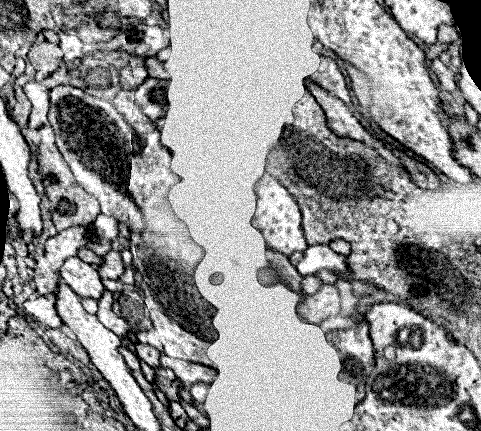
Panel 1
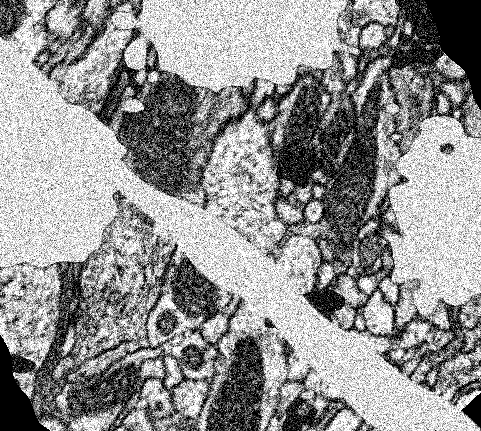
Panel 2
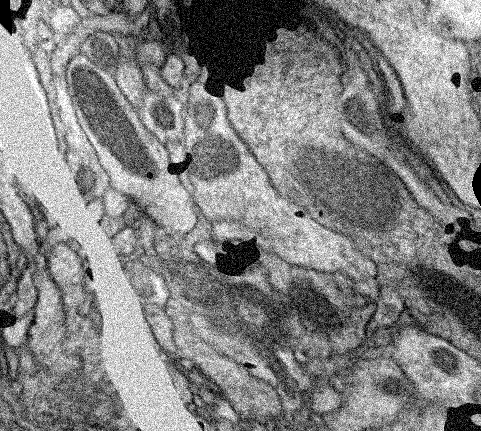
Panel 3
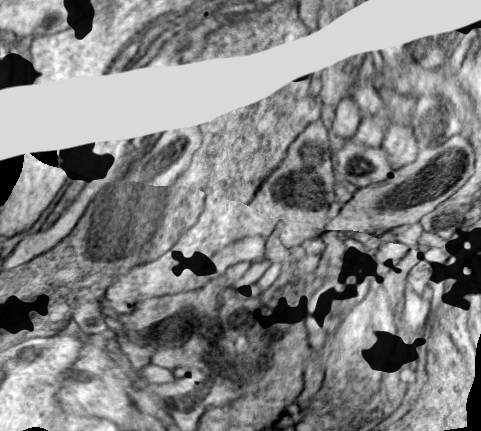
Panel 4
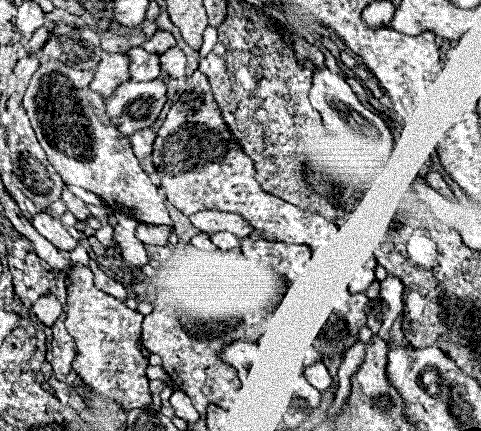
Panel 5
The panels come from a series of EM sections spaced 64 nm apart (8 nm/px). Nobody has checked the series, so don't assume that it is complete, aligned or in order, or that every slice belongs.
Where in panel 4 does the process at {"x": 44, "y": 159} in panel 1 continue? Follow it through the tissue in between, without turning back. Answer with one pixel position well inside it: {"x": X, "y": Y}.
{"x": 442, "y": 221}

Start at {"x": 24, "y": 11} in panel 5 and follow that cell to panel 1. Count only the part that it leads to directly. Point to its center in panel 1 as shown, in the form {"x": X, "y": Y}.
{"x": 46, "y": 58}

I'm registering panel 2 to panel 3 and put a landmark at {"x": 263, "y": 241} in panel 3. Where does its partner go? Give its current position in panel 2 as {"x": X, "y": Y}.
{"x": 271, "y": 187}

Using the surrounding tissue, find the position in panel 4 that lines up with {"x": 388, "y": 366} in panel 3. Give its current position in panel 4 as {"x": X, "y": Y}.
{"x": 89, "y": 361}

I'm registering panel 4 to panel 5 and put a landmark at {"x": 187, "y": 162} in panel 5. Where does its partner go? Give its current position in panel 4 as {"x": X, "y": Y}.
{"x": 302, "y": 198}

